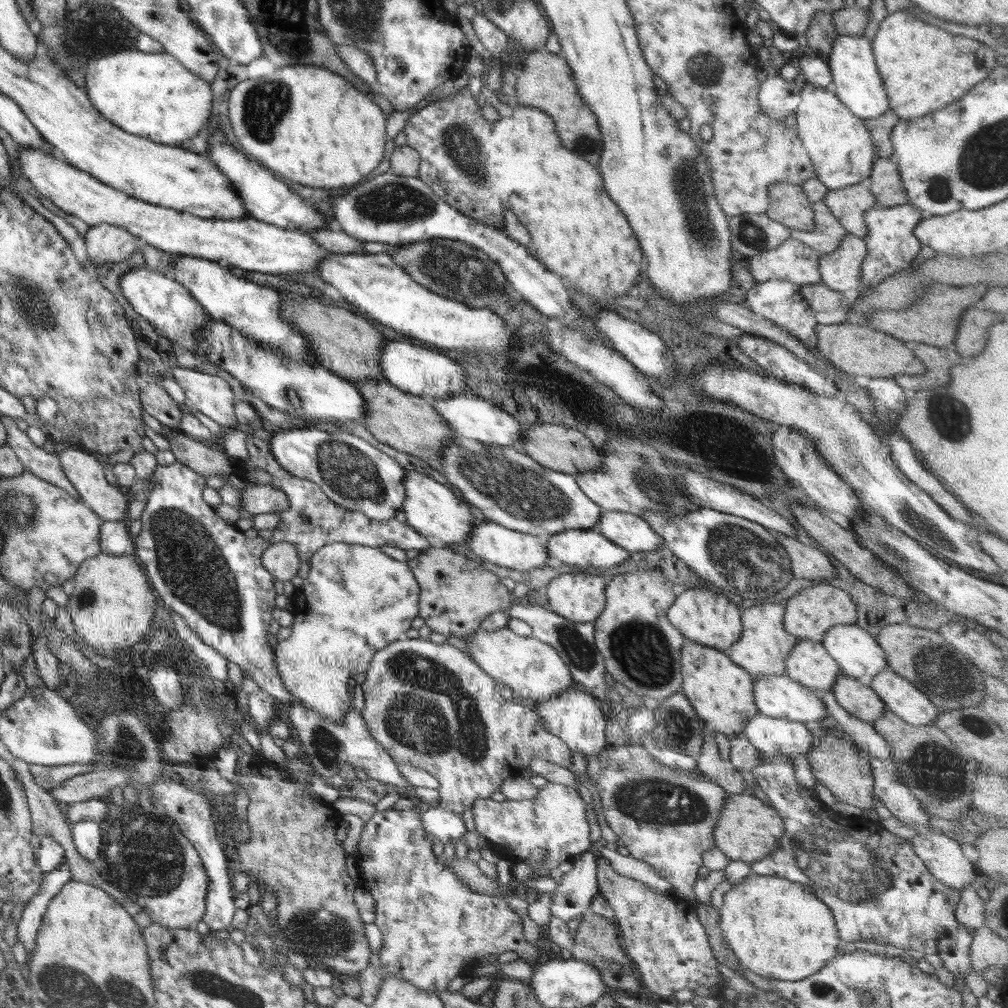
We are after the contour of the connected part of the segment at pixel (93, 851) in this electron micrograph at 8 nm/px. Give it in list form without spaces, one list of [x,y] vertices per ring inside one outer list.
[[[81,820],[71,825],[72,841],[77,853],[97,863],[102,849],[102,826],[95,820]]]

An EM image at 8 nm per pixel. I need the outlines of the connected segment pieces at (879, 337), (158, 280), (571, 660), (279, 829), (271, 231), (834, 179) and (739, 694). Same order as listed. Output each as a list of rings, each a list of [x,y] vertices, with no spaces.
[[[841,322],[820,324],[815,328],[817,349],[824,359],[828,359],[841,372],[856,376],[861,381],[867,378],[893,377],[895,374],[920,374],[926,370],[924,363],[915,357],[913,345],[882,331],[868,326]]]
[[[144,267],[124,273],[120,279],[120,288],[122,297],[134,306],[142,318],[150,322],[158,334],[172,340],[185,340],[194,347],[195,336],[207,324],[209,313],[203,310],[203,306],[182,283],[172,276]]]
[[[514,602],[507,610],[509,618],[519,619],[526,622],[532,628],[531,637],[540,642],[552,645],[554,650],[563,658],[568,665],[572,678],[577,686],[581,686],[586,692],[594,696],[606,708],[606,688],[610,682],[605,672],[605,662],[597,649],[594,637],[594,621],[572,623],[566,621],[560,614],[548,610],[542,606],[536,606],[534,602]]]
[[[287,760],[283,766],[268,762],[263,765],[253,763],[249,767],[239,767],[237,771],[237,784],[246,790],[246,794],[248,794],[248,798],[250,800],[250,803],[247,806],[247,823],[248,826],[250,826],[250,840],[237,846],[238,858],[240,860],[240,864],[244,866],[245,872],[250,875],[254,881],[260,882],[259,887],[263,892],[270,891],[274,896],[278,896],[276,897],[277,906],[275,908],[278,914],[273,923],[276,931],[285,939],[287,951],[299,952],[304,956],[310,956],[310,958],[314,958],[316,962],[320,962],[320,964],[323,964],[325,968],[328,968],[329,970],[347,973],[348,975],[355,977],[364,969],[368,968],[370,962],[375,959],[375,956],[372,951],[370,951],[368,939],[364,933],[365,922],[361,919],[358,907],[353,901],[356,880],[348,874],[346,862],[347,856],[344,852],[343,846],[341,845],[342,843],[336,842],[337,828],[343,823],[343,814],[338,813],[336,809],[331,808],[330,804],[323,802],[320,798],[318,798],[319,801],[313,801],[308,795],[305,795],[301,791],[301,786],[299,785],[303,784],[311,788],[309,782],[310,777],[315,774],[314,771],[315,770],[312,770],[310,766],[306,766],[306,764],[298,762],[298,760]]]
[[[23,147],[20,153],[21,172],[34,185],[34,188],[49,198],[57,207],[66,211],[90,227],[100,224],[110,224],[126,229],[128,233],[146,240],[147,244],[158,248],[158,250],[188,256],[197,256],[206,260],[214,260],[225,263],[227,266],[236,266],[244,270],[256,270],[256,272],[268,272],[269,274],[279,274],[283,272],[312,272],[318,270],[320,261],[324,260],[328,252],[314,237],[302,230],[286,230],[246,216],[242,219],[208,219],[199,218],[188,212],[178,212],[177,210],[150,204],[133,195],[127,195],[125,191],[118,190],[117,187],[108,186],[86,171],[78,170],[60,156],[48,155],[40,149],[30,149]]]
[[[806,83],[796,108],[798,137],[812,161],[816,177],[829,189],[836,190],[848,185],[861,183],[871,175],[876,159],[872,137],[864,119],[851,114],[833,93]]]
[[[685,639],[685,647],[681,654],[681,675],[683,678],[682,693],[686,695],[686,699],[692,705],[698,718],[705,722],[706,726],[712,726],[715,732],[722,732],[727,736],[728,740],[737,734],[745,732],[746,723],[756,716],[759,711],[755,706],[753,683],[754,679],[751,674],[744,670],[741,666],[734,664],[730,660],[728,652],[704,646],[703,644],[694,643]]]

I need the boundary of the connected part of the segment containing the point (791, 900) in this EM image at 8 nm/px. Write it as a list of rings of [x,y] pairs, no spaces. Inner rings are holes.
[[[746,877],[724,894],[719,919],[723,943],[734,951],[741,965],[756,975],[788,983],[822,970],[842,943],[830,907],[806,885],[786,878]]]

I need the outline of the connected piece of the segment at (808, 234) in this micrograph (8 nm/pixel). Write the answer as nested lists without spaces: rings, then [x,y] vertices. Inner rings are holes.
[[[823,201],[813,202],[814,228],[809,231],[790,229],[790,238],[799,240],[820,254],[828,254],[837,249],[840,241],[848,234],[830,213]]]

